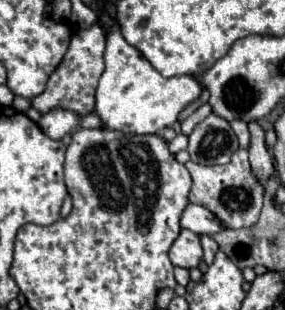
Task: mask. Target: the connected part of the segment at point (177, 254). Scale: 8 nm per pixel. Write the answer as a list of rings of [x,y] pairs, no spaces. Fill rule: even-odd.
[[[182,230],[180,236],[174,240],[172,248],[172,264],[180,266],[180,268],[196,268],[198,262],[202,260],[202,246],[200,246],[200,236],[190,232],[190,230]]]

